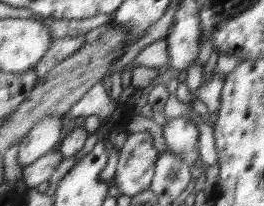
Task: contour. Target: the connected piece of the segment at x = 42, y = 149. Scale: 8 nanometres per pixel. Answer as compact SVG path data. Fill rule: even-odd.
M48 116L37 125L20 143L18 162L23 168L34 165L40 158L49 154L63 134L64 116Z

